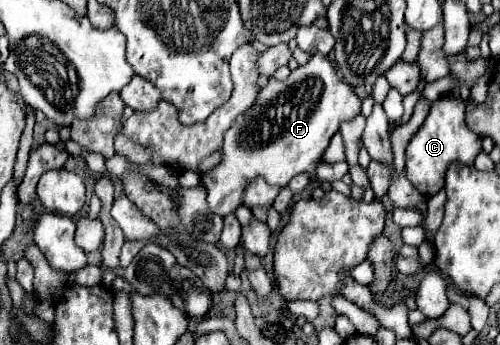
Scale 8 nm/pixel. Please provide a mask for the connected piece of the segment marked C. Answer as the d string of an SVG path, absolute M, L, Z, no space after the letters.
M444 95L432 103L424 125L412 135L406 147L406 177L424 197L432 197L444 187L444 175L450 163L460 161L464 165L474 165L480 151L482 139L466 129L464 123L464 101L454 95Z

